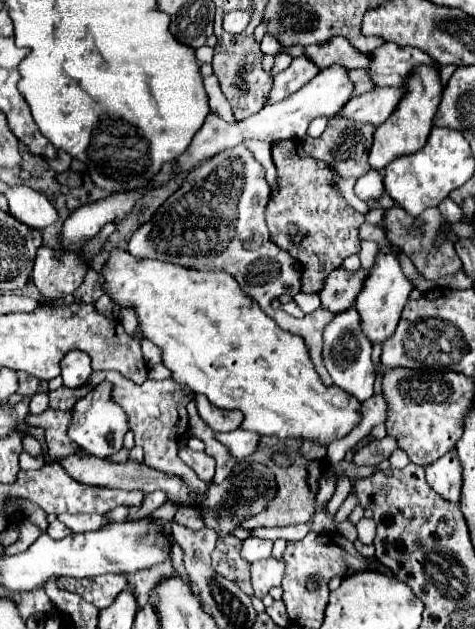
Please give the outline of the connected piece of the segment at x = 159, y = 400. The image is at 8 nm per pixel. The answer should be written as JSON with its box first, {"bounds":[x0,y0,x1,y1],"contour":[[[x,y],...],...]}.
{"bounds":[48,371,208,495],"contour":[[[96,371],[96,373],[90,375],[90,383],[86,383],[80,389],[60,387],[56,391],[50,391],[48,393],[48,397],[50,397],[50,409],[70,411],[74,407],[74,403],[88,393],[88,385],[96,385],[96,383],[102,383],[102,381],[114,383],[114,397],[124,407],[124,411],[128,411],[128,425],[130,425],[130,431],[134,433],[136,445],[140,445],[144,449],[144,463],[148,467],[166,471],[170,475],[180,475],[188,483],[188,487],[192,487],[196,493],[202,495],[208,485],[204,481],[200,481],[196,477],[196,473],[190,467],[186,467],[178,459],[178,455],[176,455],[178,453],[178,439],[184,437],[186,431],[188,431],[186,405],[196,395],[186,385],[180,385],[174,379],[164,379],[164,381],[152,381],[152,379],[148,379],[142,385],[138,385],[138,383],[122,377],[116,371]]]}

